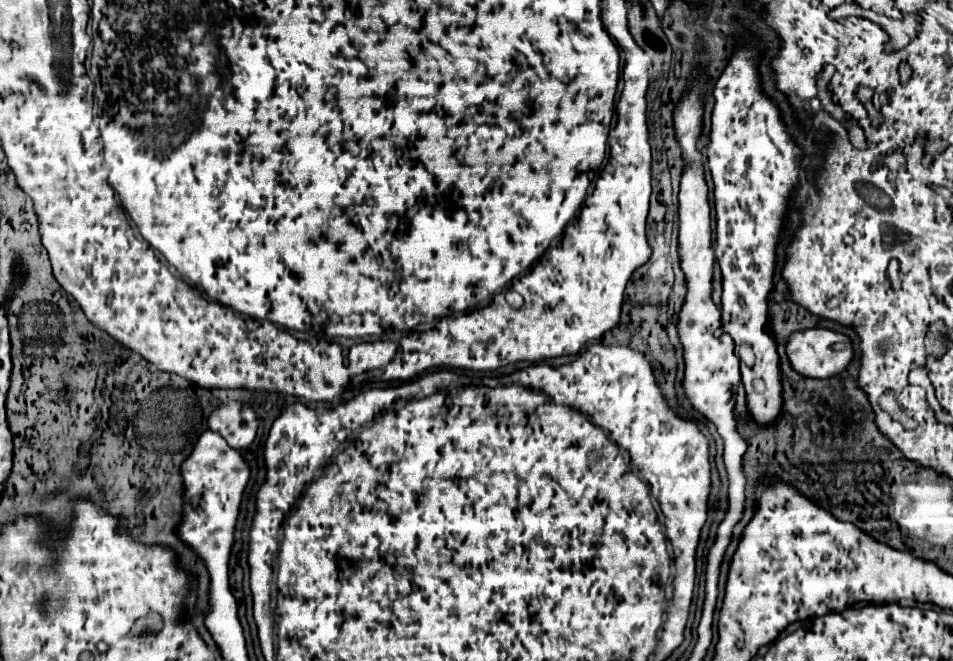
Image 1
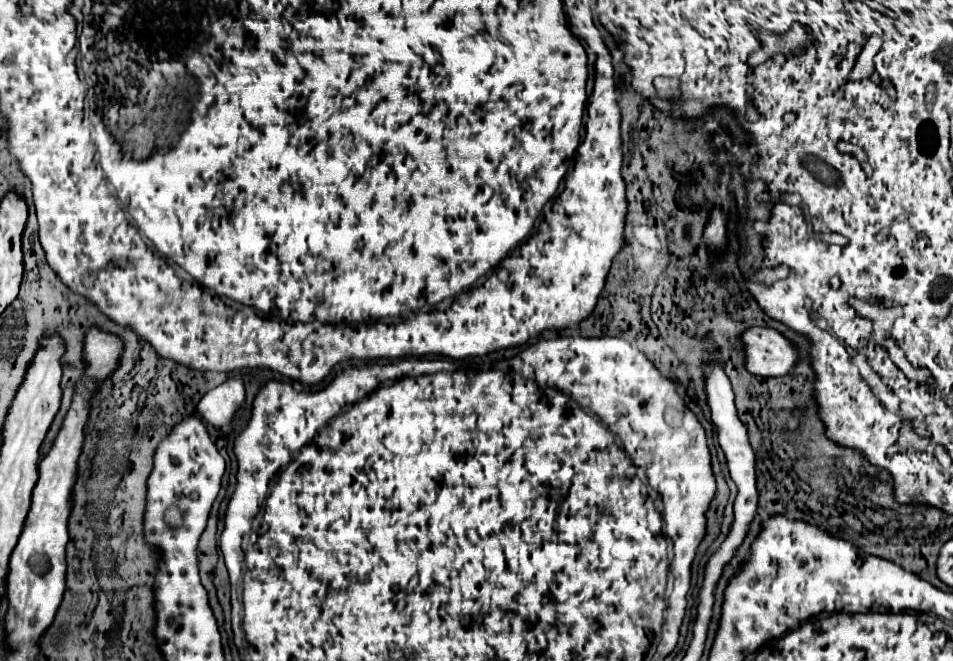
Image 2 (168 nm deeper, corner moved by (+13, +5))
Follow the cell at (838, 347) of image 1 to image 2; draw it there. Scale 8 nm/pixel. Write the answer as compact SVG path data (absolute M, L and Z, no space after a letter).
M752 327L744 331L742 339L746 345L746 367L754 375L780 377L798 365L798 347L776 329Z

